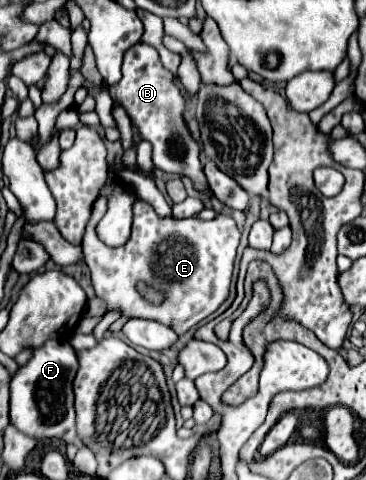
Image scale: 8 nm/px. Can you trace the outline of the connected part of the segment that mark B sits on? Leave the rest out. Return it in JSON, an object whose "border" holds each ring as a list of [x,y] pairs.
{"border":[[[137,44],[125,52],[123,58],[123,78],[119,84],[111,86],[111,98],[119,100],[127,110],[129,118],[137,124],[141,138],[153,144],[153,164],[169,174],[189,176],[197,190],[209,194],[205,174],[201,170],[199,144],[191,138],[189,130],[183,122],[185,94],[173,84],[173,74],[163,68],[159,54],[153,46]]]}

